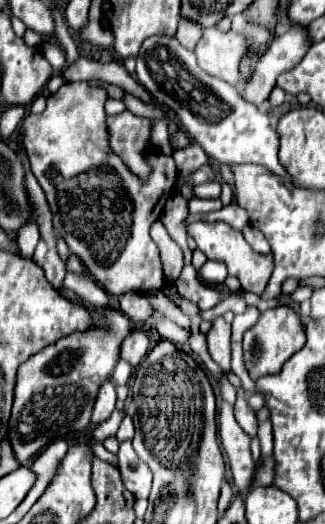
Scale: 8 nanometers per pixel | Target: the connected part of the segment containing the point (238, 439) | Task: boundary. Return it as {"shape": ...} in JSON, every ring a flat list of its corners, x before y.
{"shape":[[220,403,220,441,230,459,230,469,234,475,234,485,240,493,250,491,250,483,254,477,254,459,250,455,250,437,236,423,232,405]]}

